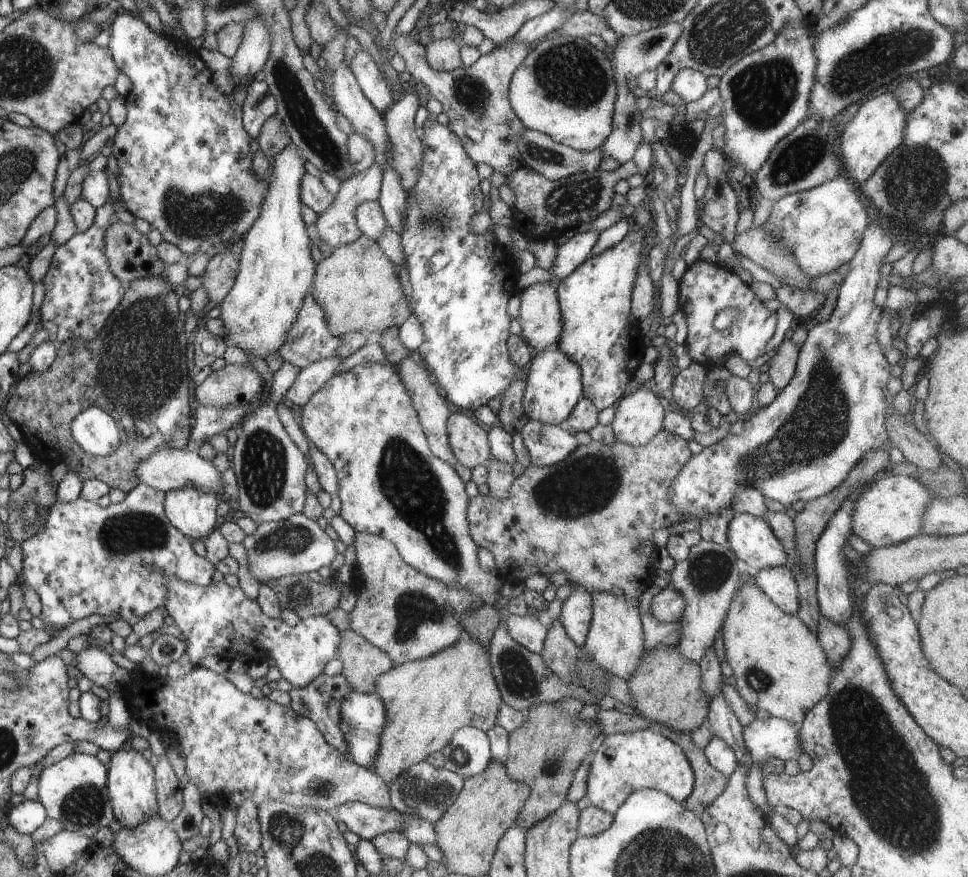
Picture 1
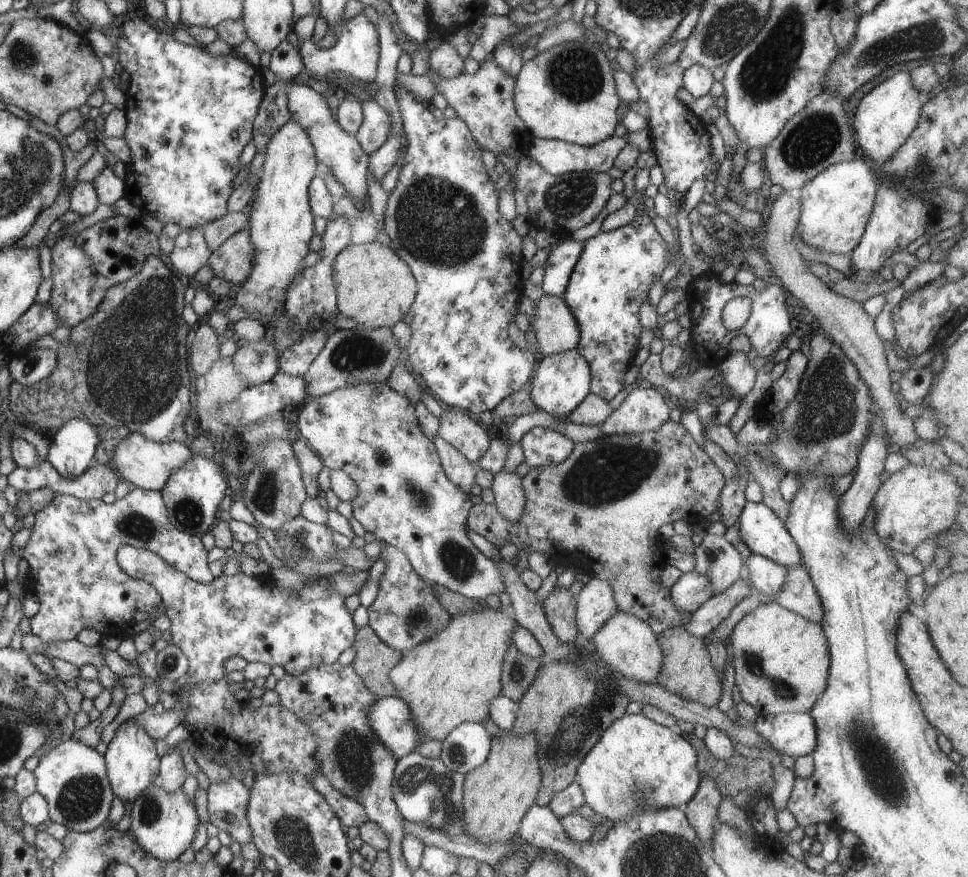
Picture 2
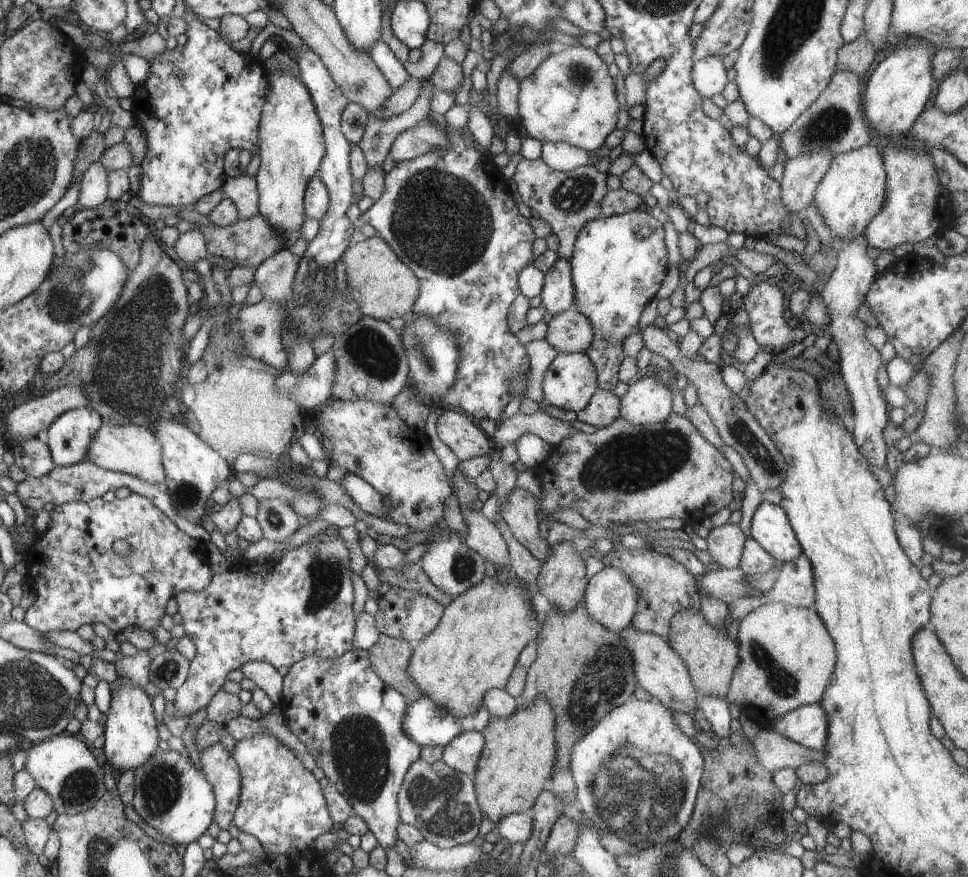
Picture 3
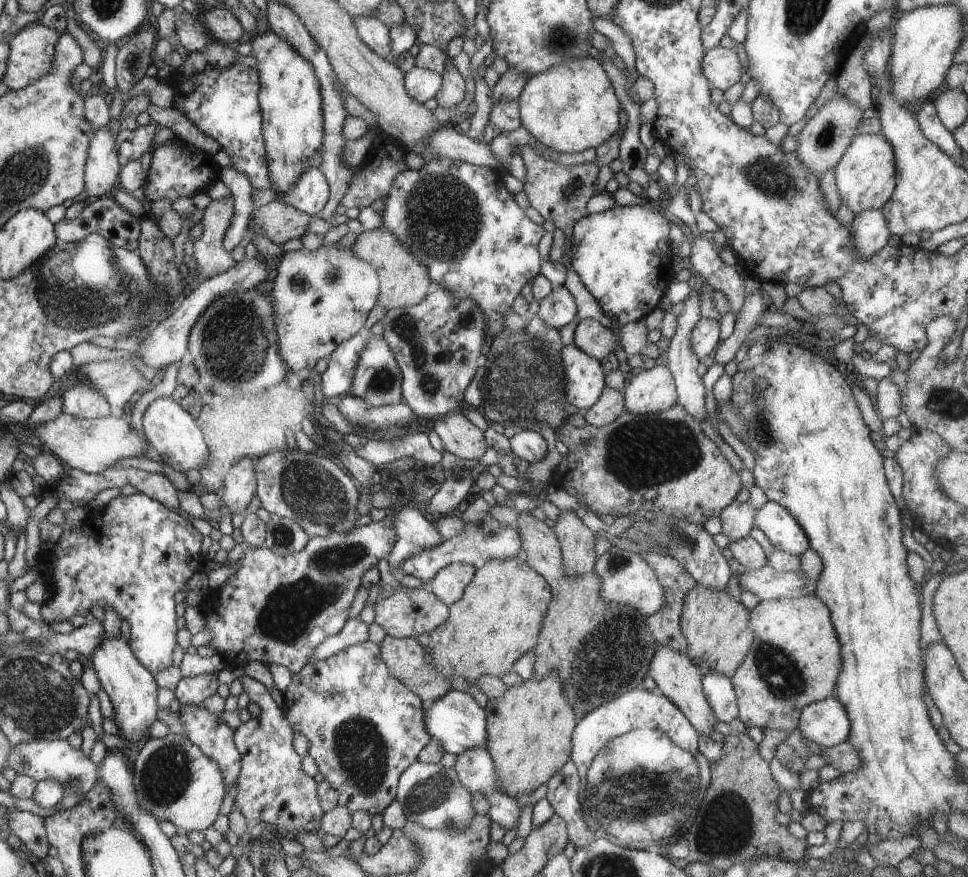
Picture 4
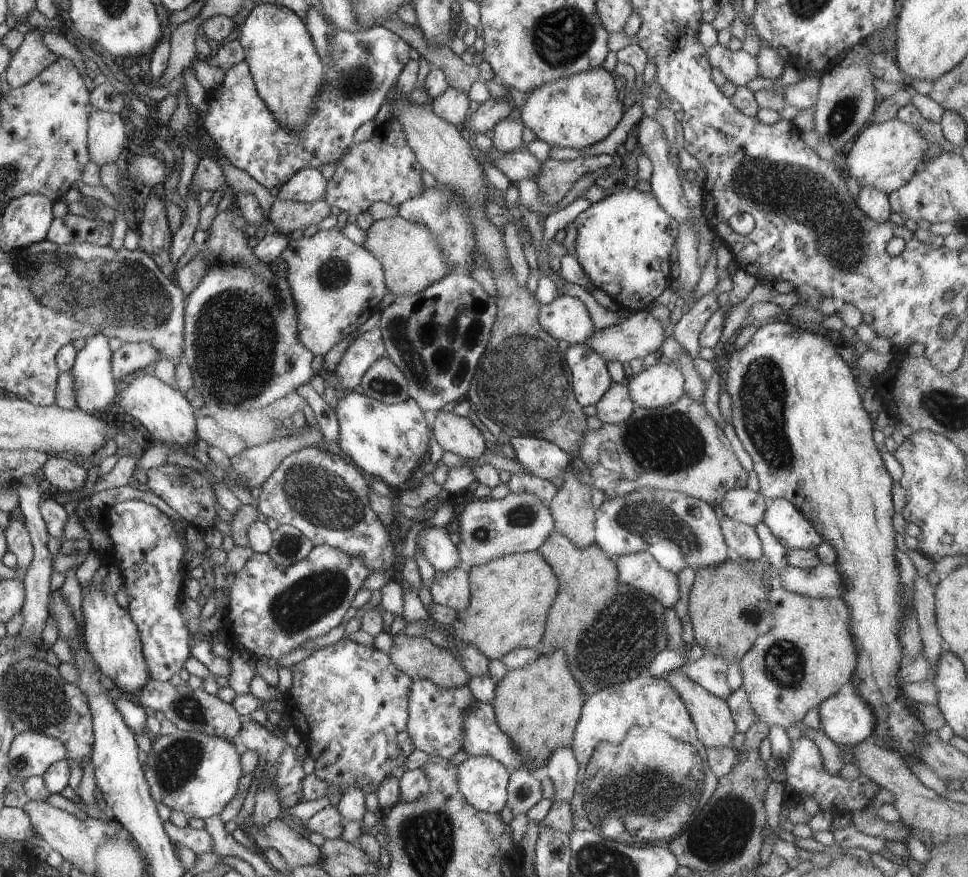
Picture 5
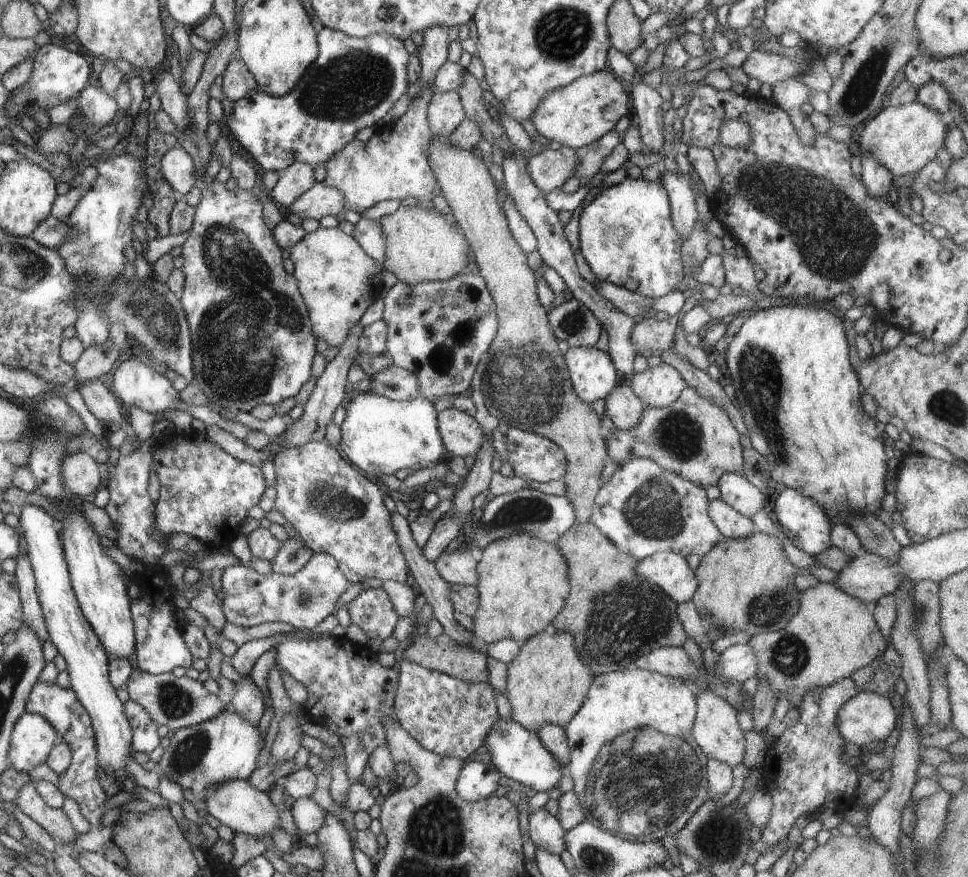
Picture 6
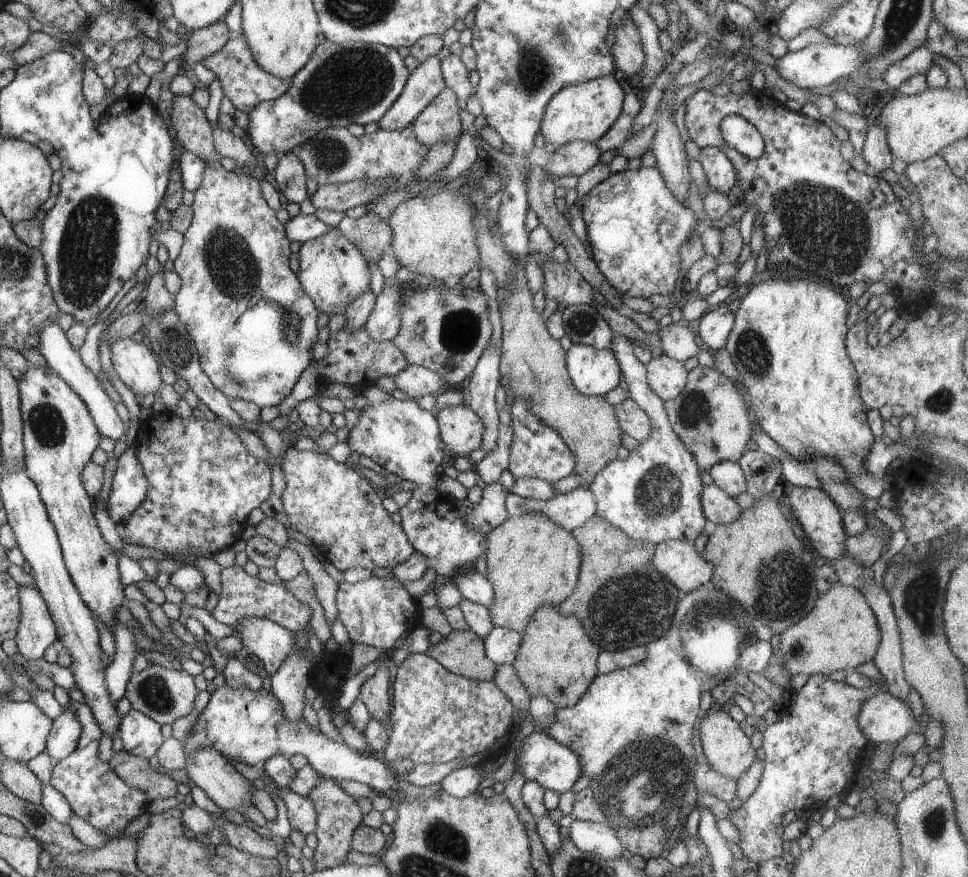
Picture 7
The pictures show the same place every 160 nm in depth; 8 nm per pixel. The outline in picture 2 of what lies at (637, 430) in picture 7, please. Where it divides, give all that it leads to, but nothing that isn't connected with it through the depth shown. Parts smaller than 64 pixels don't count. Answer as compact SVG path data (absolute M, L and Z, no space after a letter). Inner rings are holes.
M590 393L578 408L566 415L565 419L584 426L600 426L610 418L612 412L614 408L610 401Z

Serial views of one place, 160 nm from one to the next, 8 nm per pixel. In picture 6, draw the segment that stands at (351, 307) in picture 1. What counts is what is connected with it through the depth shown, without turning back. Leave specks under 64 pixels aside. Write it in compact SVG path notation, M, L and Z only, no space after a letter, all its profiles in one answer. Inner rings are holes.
M418 205L400 206L396 212L383 216L377 222L386 241L384 262L381 266L392 272L400 282L411 285L426 281L445 281L466 271L471 248L456 222L448 220L436 210L425 211Z

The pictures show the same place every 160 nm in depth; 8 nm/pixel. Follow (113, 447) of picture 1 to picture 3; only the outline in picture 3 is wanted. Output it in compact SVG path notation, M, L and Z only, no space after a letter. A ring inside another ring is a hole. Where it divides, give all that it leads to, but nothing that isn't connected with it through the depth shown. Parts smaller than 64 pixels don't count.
M87 407L58 416L43 435L54 464L71 466L85 461L100 426L103 426L103 416Z

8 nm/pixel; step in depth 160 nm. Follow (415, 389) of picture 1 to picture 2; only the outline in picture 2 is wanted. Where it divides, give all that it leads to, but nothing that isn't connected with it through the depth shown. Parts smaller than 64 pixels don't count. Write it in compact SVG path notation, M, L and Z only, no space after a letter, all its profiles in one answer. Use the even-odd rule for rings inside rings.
M440 435L433 438L437 454L440 456L442 468L448 478L460 488L464 494L472 496L472 485L476 480L478 463L472 463L461 452L458 452L451 444L448 444Z

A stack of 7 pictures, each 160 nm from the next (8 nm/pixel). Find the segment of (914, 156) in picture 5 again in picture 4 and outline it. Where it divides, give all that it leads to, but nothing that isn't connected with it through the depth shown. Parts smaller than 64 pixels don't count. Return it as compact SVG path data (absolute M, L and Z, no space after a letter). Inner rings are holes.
M881 133L856 134L835 168L834 176L840 200L846 203L854 215L870 208L882 209L897 187L898 168L894 148Z

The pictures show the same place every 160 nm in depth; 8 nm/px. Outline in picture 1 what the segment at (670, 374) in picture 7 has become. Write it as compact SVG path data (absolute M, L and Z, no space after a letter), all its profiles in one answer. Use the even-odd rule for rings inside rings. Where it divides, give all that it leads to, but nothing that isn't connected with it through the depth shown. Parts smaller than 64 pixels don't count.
M641 386L634 394L624 396L615 406L611 423L614 437L631 446L644 446L663 429L663 420L668 412L665 400Z

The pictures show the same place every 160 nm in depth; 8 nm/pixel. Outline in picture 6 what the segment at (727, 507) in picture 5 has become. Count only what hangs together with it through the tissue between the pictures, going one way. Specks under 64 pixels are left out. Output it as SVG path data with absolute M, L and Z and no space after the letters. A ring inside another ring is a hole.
M726 473L717 486L719 498L744 516L752 518L766 504L764 492L752 485L744 475Z

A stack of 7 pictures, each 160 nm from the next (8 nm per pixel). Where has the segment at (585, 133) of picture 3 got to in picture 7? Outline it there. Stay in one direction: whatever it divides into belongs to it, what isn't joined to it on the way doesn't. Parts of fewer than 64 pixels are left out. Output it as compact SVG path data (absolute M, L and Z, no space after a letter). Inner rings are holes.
M613 74L564 87L548 101L539 132L556 148L572 141L595 143L622 115L624 96L624 90Z

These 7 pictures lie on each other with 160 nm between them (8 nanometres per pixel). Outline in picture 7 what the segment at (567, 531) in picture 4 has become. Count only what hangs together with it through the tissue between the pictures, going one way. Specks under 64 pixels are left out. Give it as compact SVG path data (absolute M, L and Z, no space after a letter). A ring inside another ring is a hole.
M475 162L464 171L463 176L466 185L474 186L468 196L477 207L475 241L480 251L479 268L488 268L496 278L497 300L503 326L499 385L510 390L516 399L527 399L531 413L558 432L575 456L573 472L579 475L580 486L589 490L595 476L609 462L618 458L623 430L615 417L614 406L606 402L604 397L589 397L576 390L567 373L565 350L562 349L560 341L548 333L542 313L534 306L533 294L530 293L526 278L525 262L513 259L500 230L494 231L491 228L486 206L489 198L481 187L481 178L485 175L487 166L490 165ZM508 282L513 287L512 298L510 308L505 308L505 289Z

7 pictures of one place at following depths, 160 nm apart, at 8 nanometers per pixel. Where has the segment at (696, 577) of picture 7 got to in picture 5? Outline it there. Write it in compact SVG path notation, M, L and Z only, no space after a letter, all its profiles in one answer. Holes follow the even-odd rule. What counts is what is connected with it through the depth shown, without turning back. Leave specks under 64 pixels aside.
M648 552L636 554L624 554L613 556L612 560L618 566L618 582L625 586L632 586L638 591L648 595L648 598L654 598L664 609L672 609L680 597L678 574L672 570L666 570L664 566L658 564L658 560L652 557Z

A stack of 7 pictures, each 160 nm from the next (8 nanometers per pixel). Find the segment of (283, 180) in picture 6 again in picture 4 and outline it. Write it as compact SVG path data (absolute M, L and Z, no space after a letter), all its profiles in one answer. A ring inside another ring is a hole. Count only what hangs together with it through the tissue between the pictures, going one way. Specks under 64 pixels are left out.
M318 167L306 168L296 184L282 196L282 202L317 217L329 200L329 185Z

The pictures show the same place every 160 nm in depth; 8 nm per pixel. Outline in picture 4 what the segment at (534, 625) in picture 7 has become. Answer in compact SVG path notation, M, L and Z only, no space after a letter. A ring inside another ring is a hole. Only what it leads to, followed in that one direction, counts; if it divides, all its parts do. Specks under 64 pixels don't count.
M552 670L541 680L522 680L518 687L510 686L504 692L503 698L492 698L487 707L487 728L488 742L485 750L490 754L496 774L498 774L498 784L500 788L512 796L518 798L520 794L532 794L542 784L547 784L548 780L570 760L572 751L572 736L578 724L576 712L570 706L568 698L564 696L564 686L560 682L560 674Z

